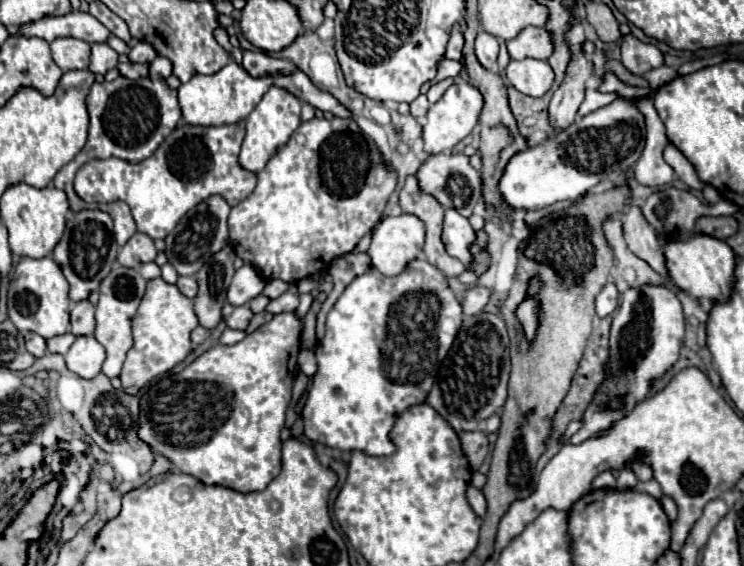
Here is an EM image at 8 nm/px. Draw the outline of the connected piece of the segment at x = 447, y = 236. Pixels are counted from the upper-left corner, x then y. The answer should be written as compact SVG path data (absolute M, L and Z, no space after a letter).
M446 210L444 232L442 232L442 242L446 246L446 252L468 266L472 262L470 244L474 240L476 240L476 234L470 222L464 216L460 216L456 210Z

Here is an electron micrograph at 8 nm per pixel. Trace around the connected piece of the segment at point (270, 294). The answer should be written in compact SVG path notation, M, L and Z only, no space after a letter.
M269 280L266 282L262 293L270 299L275 299L282 295L288 288L289 284L282 280Z

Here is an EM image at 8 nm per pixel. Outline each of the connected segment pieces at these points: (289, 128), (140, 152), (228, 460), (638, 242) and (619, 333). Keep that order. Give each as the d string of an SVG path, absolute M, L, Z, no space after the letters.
M270 86L260 104L246 120L246 136L240 150L240 166L250 172L260 172L278 148L286 146L292 132L300 126L300 100L280 86Z
M118 76L114 82L102 82L94 84L86 94L86 108L90 114L90 128L88 128L88 140L86 146L74 156L72 162L68 162L54 178L54 186L64 190L70 202L72 212L82 212L86 208L102 210L112 216L114 220L114 234L118 246L124 246L134 234L136 234L136 222L130 214L130 208L124 202L110 202L110 204L86 204L82 198L74 194L72 180L76 170L94 160L94 158L120 158L132 164L142 162L144 158L152 156L156 148L164 142L164 138L174 132L178 120L180 120L180 106L176 98L176 90L170 90L166 86L166 80L128 80Z
M290 312L290 314L276 314L270 322L262 324L256 332L248 334L242 342L238 342L234 346L216 344L206 354L202 354L198 360L194 360L190 366L186 366L182 372L168 374L164 378L160 378L158 382L154 382L150 386L150 390L140 400L140 428L138 428L138 436L146 444L150 444L158 454L166 456L180 472L192 474L192 476L196 476L204 484L216 484L216 486L224 486L224 488L230 488L230 490L236 490L236 492L258 492L258 490L264 490L280 474L280 464L282 464L280 432L284 428L284 414L286 414L286 408L288 408L288 402L290 402L294 374L298 372L296 358L298 358L298 352L300 352L300 332L302 332L302 322L296 318L294 312Z
M630 206L624 214L622 214L622 228L624 228L624 238L628 248L642 258L646 264L650 264L650 268L654 272L658 272L660 276L668 278L668 270L666 270L666 258L664 258L664 250L662 244L658 242L654 230L650 230L650 224L642 218L640 208Z
M640 286L640 288L630 288L630 290L626 290L624 294L622 294L622 304L620 304L620 310L618 310L618 314L614 316L614 320L612 320L612 330L610 330L610 374L612 374L612 378L608 378L604 384L602 384L602 390L598 390L598 394L594 396L594 402L588 406L588 410L586 410L586 414L584 414L584 428L576 432L571 438L570 443L572 444L582 444L585 440L592 438L592 436L598 436L602 430L606 430L608 428L608 424L612 424L614 420L618 420L618 418L622 418L622 416L626 416L646 394L648 394L648 388L650 388L650 380L654 380L654 378L660 378L674 362L676 362L676 358L678 358L678 350L680 350L680 344L682 344L682 338L684 338L684 316L682 316L682 306L680 306L680 302L678 302L678 296L672 292L672 290L668 290L666 286Z

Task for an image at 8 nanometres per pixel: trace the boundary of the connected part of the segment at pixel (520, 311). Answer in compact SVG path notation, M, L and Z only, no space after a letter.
M532 276L528 284L528 296L518 304L516 308L516 318L522 324L522 330L526 334L526 340L532 344L540 326L540 302L538 302L538 290L540 290L540 280L538 276Z

